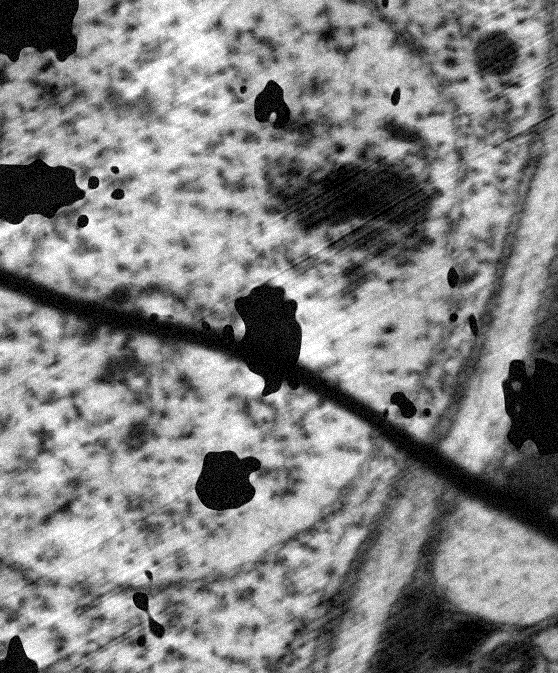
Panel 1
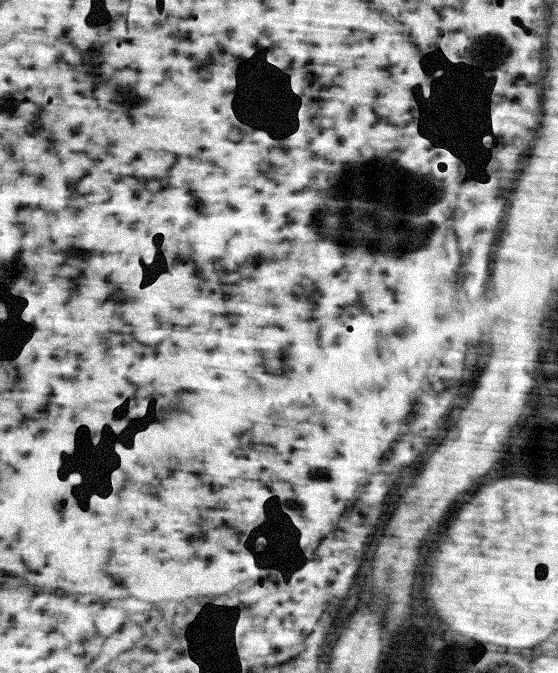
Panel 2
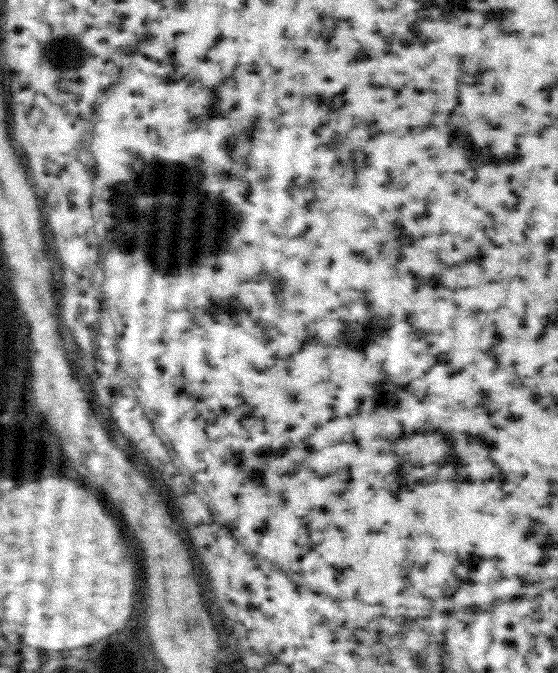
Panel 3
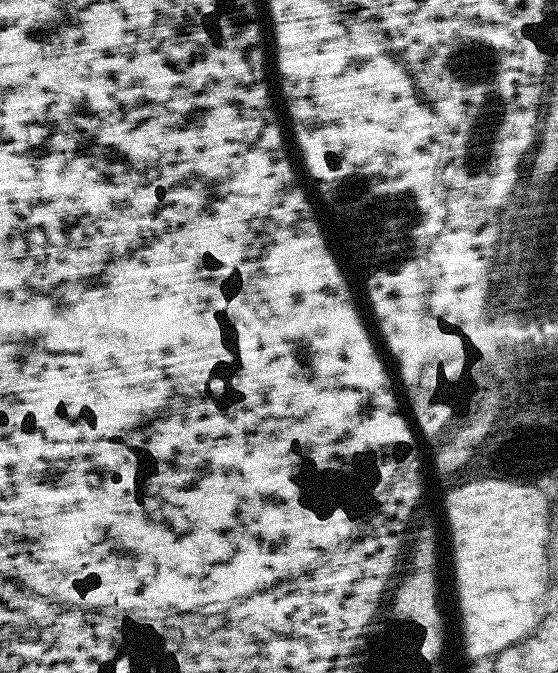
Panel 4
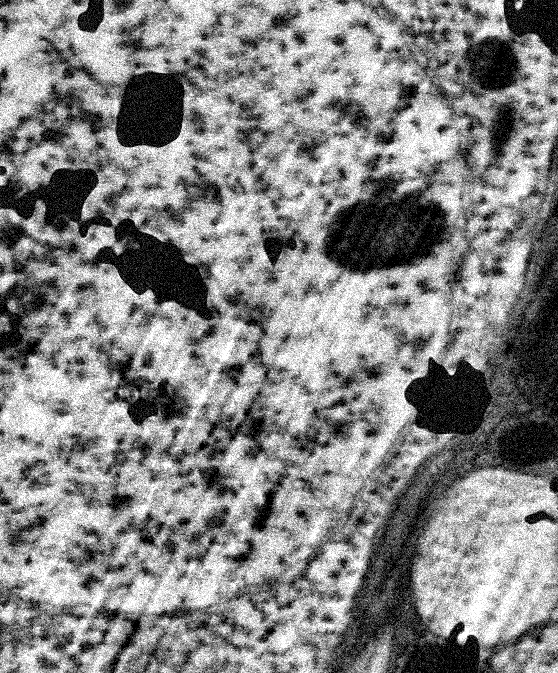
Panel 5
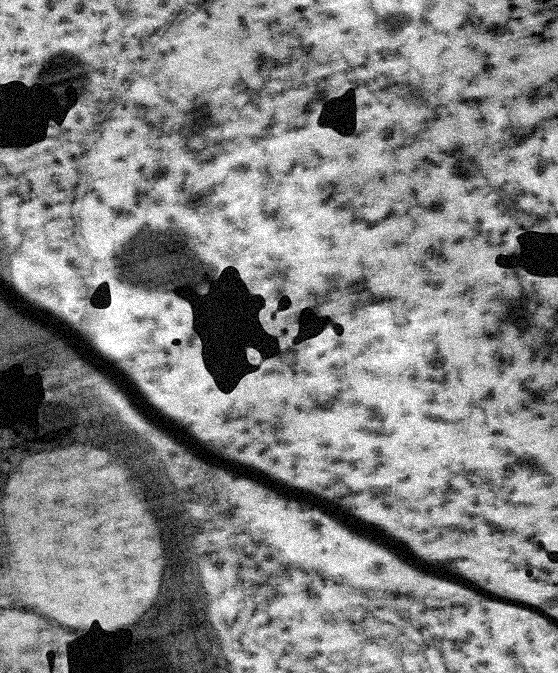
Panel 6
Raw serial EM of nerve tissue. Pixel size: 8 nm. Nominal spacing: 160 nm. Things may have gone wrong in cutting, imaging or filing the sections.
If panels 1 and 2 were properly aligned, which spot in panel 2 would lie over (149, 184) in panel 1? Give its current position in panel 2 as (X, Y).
(149, 171)

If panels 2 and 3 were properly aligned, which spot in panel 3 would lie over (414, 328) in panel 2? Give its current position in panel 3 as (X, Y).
(138, 322)

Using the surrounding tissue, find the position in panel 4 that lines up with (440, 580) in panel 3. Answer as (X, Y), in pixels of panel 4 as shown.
(133, 577)

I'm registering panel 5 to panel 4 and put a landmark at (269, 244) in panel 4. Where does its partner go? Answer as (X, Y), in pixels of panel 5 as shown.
(258, 249)

